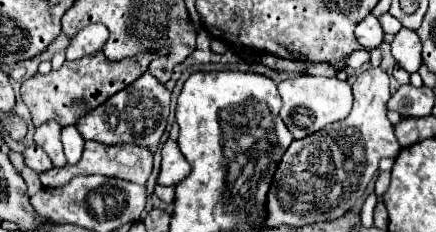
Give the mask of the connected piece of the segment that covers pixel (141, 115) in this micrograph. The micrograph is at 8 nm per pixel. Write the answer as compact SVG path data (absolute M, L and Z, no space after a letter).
M145 72L125 90L113 94L105 104L97 106L95 110L91 110L91 114L81 118L77 122L77 130L81 132L83 138L95 140L101 144L139 144L155 152L159 138L167 126L169 98L171 98L171 92L163 84L159 84L149 72Z

